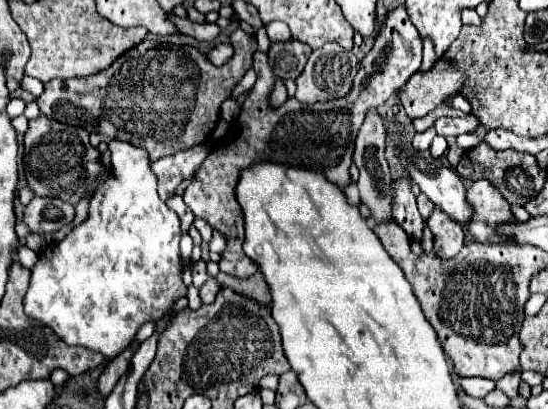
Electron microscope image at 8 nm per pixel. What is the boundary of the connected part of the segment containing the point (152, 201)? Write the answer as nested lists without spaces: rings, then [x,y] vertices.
[[[108,141],[108,149],[110,149],[110,161],[112,161],[110,177],[94,191],[94,195],[90,199],[90,207],[88,207],[88,217],[80,225],[76,225],[60,243],[56,243],[54,247],[44,249],[44,253],[38,255],[38,261],[32,267],[30,287],[28,287],[26,297],[24,297],[24,311],[26,311],[26,315],[30,315],[30,317],[46,323],[50,329],[54,329],[54,333],[58,333],[58,337],[64,343],[80,345],[80,347],[86,347],[90,351],[98,351],[104,357],[116,357],[118,353],[122,353],[134,341],[138,329],[146,321],[162,319],[162,315],[172,307],[172,303],[176,303],[178,299],[182,299],[186,295],[186,285],[182,283],[182,259],[180,259],[180,247],[178,247],[180,245],[180,219],[158,197],[158,189],[156,189],[158,179],[156,179],[154,171],[150,169],[150,159],[146,155],[146,149],[134,147],[134,145],[124,143],[124,141]]]

